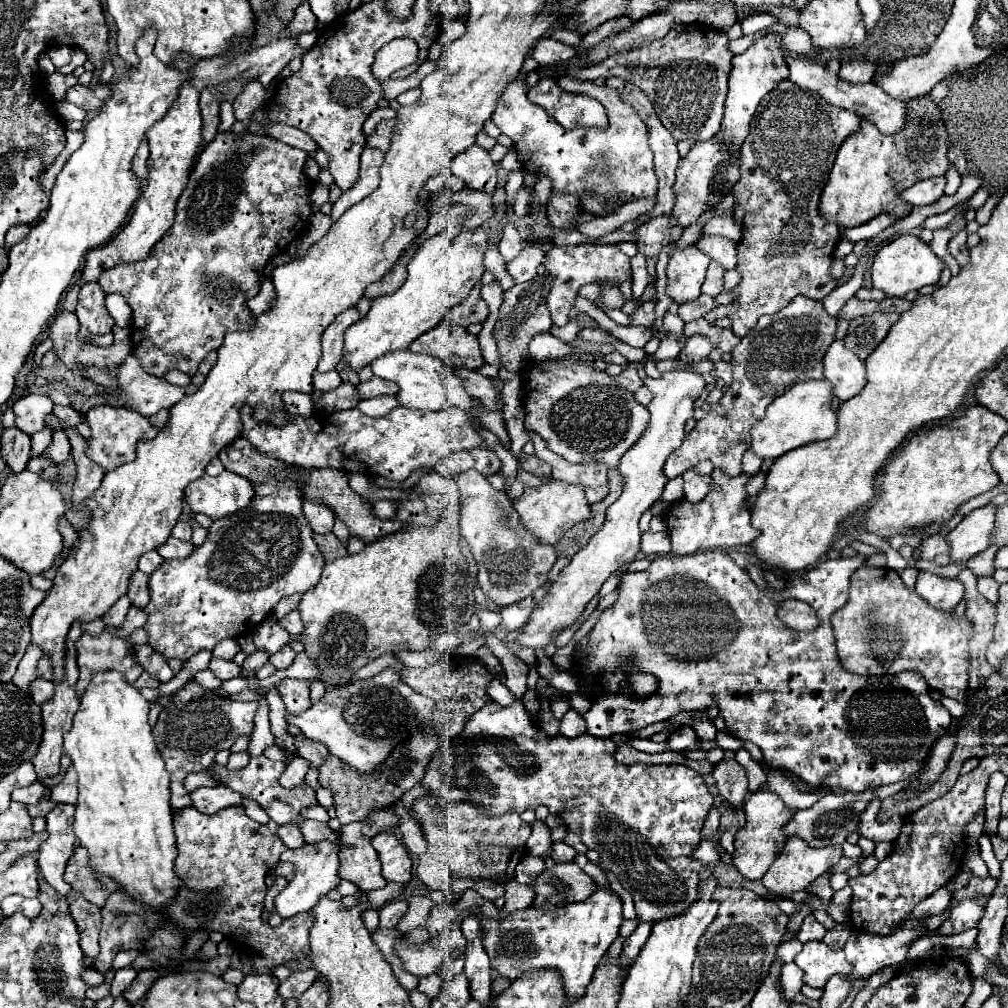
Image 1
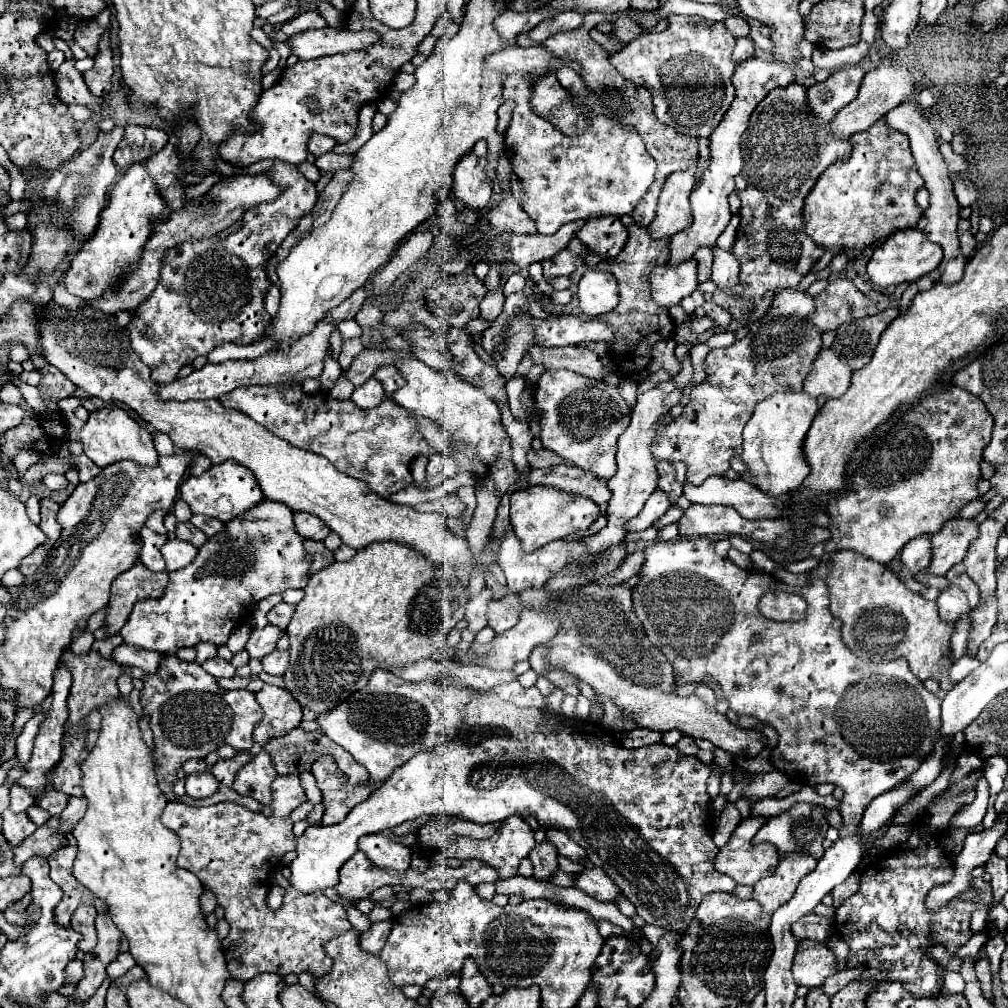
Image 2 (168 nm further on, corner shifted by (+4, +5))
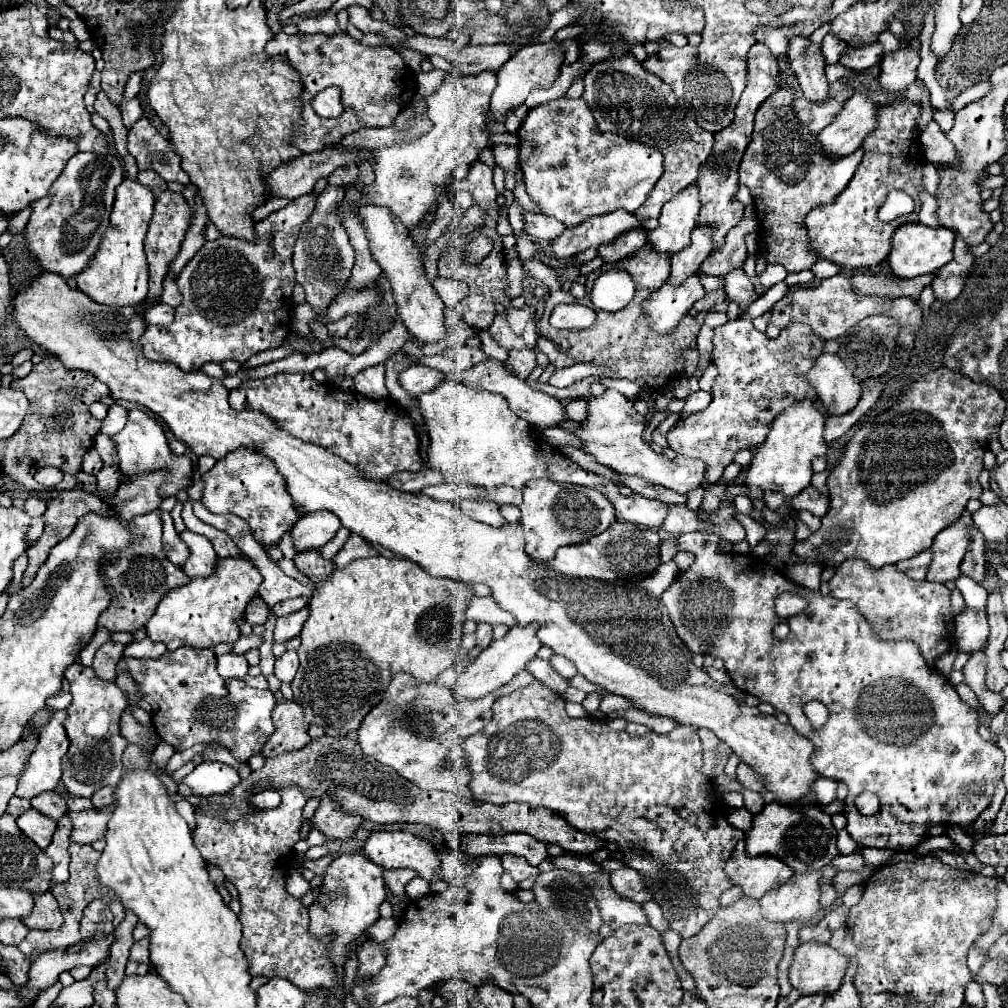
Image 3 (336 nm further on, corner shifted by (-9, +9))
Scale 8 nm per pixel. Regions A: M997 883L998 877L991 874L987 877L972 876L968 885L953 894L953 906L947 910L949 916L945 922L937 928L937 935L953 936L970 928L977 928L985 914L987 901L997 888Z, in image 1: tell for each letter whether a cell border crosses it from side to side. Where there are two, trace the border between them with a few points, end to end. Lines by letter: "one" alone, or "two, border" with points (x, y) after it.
A: two, border (954, 899), (978, 897), (985, 905)

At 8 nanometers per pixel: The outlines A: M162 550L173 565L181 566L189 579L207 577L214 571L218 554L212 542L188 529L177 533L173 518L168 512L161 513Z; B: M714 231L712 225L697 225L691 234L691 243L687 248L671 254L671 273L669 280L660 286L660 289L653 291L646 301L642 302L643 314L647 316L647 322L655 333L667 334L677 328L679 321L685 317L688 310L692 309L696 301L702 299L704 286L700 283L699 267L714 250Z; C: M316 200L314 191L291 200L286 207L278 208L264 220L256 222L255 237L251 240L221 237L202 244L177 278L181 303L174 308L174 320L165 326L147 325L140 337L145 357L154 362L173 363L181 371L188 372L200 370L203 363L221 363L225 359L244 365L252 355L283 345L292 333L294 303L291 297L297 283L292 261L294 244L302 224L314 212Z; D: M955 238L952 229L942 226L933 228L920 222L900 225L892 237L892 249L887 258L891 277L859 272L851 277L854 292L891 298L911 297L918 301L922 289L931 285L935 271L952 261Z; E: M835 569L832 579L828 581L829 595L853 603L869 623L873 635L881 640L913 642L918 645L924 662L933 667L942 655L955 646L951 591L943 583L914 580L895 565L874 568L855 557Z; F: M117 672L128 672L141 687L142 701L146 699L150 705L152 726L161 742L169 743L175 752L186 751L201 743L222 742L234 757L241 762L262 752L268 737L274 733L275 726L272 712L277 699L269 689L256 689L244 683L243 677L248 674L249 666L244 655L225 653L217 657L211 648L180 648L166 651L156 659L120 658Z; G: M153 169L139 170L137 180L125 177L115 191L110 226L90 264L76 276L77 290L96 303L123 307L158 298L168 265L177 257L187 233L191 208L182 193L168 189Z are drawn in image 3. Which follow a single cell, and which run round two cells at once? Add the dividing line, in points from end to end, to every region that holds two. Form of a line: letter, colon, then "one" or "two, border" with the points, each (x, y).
A: two, border (179, 533), (181, 541), (189, 553), (181, 566)
B: two, border (698, 272), (696, 271), (688, 276), (679, 284), (673, 284), (668, 281)
C: one
D: two, border (934, 274), (920, 274), (913, 278), (891, 277)
E: one
F: two, border (217, 657), (216, 670), (222, 676), (242, 680)
G: two, border (136, 180), (149, 188), (154, 197), (152, 214), (144, 238), (148, 261), (148, 298)

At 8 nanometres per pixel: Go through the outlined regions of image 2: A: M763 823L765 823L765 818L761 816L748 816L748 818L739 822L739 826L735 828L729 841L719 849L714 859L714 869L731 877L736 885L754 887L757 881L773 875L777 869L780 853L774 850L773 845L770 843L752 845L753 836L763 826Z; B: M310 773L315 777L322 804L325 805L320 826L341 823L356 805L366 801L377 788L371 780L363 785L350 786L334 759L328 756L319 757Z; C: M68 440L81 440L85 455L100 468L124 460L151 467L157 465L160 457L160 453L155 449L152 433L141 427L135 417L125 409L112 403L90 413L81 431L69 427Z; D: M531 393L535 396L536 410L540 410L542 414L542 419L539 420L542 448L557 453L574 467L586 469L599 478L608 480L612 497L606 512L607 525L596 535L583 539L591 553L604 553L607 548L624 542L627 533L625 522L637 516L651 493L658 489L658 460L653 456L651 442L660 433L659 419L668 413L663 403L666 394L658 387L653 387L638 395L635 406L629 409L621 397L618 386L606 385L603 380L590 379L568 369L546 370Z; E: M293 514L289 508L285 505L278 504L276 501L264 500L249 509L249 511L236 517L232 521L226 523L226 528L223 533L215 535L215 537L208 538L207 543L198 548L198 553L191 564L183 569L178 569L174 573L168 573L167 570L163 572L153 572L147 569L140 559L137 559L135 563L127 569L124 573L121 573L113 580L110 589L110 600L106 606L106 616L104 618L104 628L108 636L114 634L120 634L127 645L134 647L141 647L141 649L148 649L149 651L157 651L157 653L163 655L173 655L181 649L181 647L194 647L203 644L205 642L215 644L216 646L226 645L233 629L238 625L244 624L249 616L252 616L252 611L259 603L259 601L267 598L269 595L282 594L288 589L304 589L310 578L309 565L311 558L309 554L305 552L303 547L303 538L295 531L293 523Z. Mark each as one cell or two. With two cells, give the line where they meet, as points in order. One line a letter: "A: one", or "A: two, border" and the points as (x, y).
A: one
B: one
C: one
D: two, border (632, 409), (628, 424), (617, 439), (615, 453), (616, 471), (608, 480)
E: two, border (169, 574), (168, 582), (158, 597), (143, 598), (132, 607), (120, 628), (120, 633)

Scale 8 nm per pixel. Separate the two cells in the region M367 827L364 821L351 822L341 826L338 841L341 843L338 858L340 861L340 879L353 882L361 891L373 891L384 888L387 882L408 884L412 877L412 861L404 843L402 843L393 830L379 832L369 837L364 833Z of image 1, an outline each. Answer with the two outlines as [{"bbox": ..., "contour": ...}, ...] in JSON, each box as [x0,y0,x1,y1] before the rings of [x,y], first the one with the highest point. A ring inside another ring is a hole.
[{"bbox":[338,821,387,891],"contour":[[[364,821],[351,822],[341,826],[341,832],[338,833],[338,841],[341,843],[338,858],[340,861],[339,875],[340,879],[353,882],[361,891],[373,891],[378,888],[384,888],[387,885],[382,875],[382,864],[377,850],[373,848],[372,837],[364,833],[367,827]]]},{"bbox":[372,830,412,885],"contour":[[[393,830],[379,832],[372,837],[372,844],[381,859],[386,882],[406,885],[412,877],[412,858],[404,843],[393,833]]]}]

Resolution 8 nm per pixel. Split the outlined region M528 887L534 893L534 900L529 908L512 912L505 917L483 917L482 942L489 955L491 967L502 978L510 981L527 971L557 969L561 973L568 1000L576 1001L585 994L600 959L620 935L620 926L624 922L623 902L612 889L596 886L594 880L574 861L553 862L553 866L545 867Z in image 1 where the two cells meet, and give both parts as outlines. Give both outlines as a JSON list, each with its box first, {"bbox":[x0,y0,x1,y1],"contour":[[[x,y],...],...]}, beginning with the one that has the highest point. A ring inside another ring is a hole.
[{"bbox":[528,861,596,913],"contour":[[[555,861],[551,868],[545,867],[528,887],[534,893],[531,908],[542,913],[556,913],[561,906],[589,898],[596,884],[574,861]]]},{"bbox":[482,886,623,1001],"contour":[[[596,886],[589,898],[561,906],[556,913],[542,913],[529,907],[505,917],[483,917],[482,942],[492,969],[502,978],[514,981],[527,971],[557,969],[568,1000],[576,1001],[585,994],[600,959],[620,935],[623,922],[620,896],[612,889]]]}]

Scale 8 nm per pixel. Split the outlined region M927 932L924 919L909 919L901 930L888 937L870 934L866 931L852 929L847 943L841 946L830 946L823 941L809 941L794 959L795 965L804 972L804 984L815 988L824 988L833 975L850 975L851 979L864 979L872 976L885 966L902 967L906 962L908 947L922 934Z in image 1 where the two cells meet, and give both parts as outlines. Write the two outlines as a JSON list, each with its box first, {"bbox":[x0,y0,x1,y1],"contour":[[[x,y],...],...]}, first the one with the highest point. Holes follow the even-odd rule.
[{"bbox":[843,918,927,979],"contour":[[[921,918],[909,919],[901,930],[898,930],[897,933],[893,932],[888,937],[852,929],[847,943],[843,945],[847,959],[849,959],[850,964],[853,964],[851,979],[868,978],[885,966],[902,967],[907,960],[908,947],[925,932],[927,932],[926,925],[924,919]]]},{"bbox":[794,941,853,988],"contour":[[[809,941],[794,959],[795,965],[804,972],[804,984],[824,988],[833,975],[851,975],[853,964],[847,959],[843,947],[830,946],[823,941]]]}]

